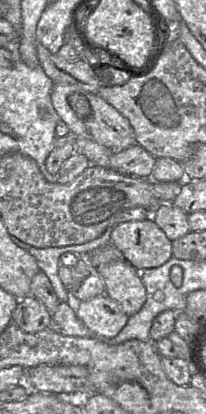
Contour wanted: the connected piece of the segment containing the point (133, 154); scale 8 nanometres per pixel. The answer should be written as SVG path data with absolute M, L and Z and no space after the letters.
M136 143L119 152L112 152L110 168L126 175L151 178L155 162L156 158Z

